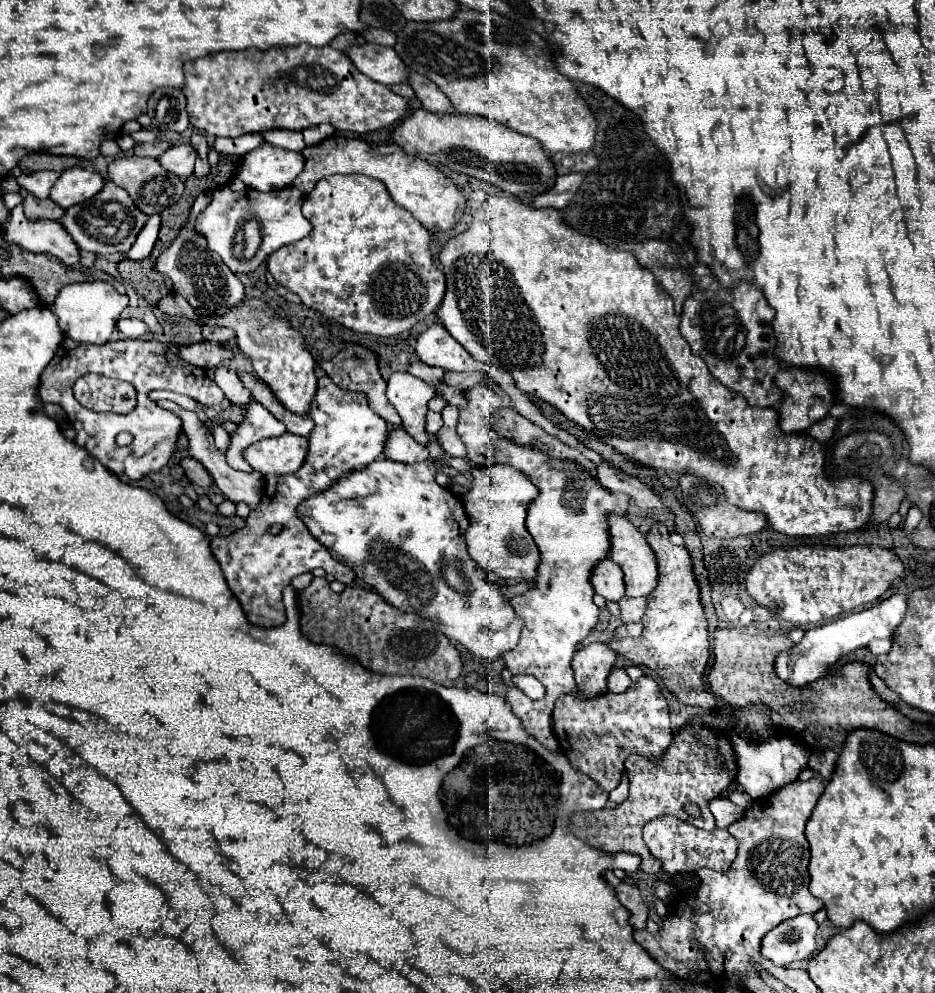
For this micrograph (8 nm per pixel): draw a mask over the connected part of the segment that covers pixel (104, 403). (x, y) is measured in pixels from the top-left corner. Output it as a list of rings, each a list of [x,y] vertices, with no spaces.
[[[86,374],[74,384],[76,400],[96,412],[128,414],[136,406],[136,390],[122,380]]]

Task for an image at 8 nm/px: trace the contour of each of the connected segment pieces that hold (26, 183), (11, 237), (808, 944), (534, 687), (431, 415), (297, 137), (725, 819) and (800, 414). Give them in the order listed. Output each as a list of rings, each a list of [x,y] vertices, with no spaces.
[[[32,172],[32,174],[22,174],[18,176],[18,184],[26,188],[30,194],[36,198],[48,198],[52,186],[58,180],[58,172]]]
[[[19,204],[14,210],[10,210],[8,220],[2,224],[2,238],[8,244],[20,246],[22,250],[28,250],[28,252],[52,254],[52,256],[60,258],[66,266],[74,266],[78,262],[78,258],[80,258],[78,246],[74,244],[72,236],[68,236],[68,232],[62,228],[60,222],[56,222],[56,220],[30,220],[24,214],[23,204]]]
[[[800,914],[784,920],[762,940],[762,956],[776,966],[790,966],[792,962],[808,958],[816,948],[818,924],[812,914]]]
[[[514,676],[514,684],[532,700],[540,700],[544,696],[544,686],[534,676]]]
[[[428,411],[426,415],[426,430],[430,435],[436,435],[436,432],[440,430],[442,426],[442,416],[438,412]]]
[[[276,130],[276,132],[264,132],[262,138],[274,146],[280,146],[284,150],[302,152],[306,148],[306,142],[302,138],[302,132],[288,132],[288,130]]]
[[[714,798],[710,802],[710,812],[716,818],[716,828],[728,828],[730,824],[734,824],[744,816],[744,810],[732,804],[728,798]]]
[[[782,368],[776,374],[776,386],[782,390],[782,400],[778,404],[780,430],[786,434],[798,434],[810,428],[814,422],[824,418],[834,406],[834,386],[822,372],[802,370],[802,368]]]

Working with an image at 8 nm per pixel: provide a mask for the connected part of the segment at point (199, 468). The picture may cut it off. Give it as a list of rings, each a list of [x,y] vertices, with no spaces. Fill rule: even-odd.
[[[184,458],[182,462],[182,468],[184,468],[184,474],[188,478],[188,482],[192,482],[194,486],[200,486],[200,488],[210,488],[212,486],[212,480],[210,480],[210,474],[206,472],[206,468],[194,460],[194,458]]]

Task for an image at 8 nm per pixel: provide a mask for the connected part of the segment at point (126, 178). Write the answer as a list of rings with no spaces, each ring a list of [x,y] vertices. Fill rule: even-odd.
[[[130,156],[130,158],[116,158],[110,166],[108,166],[108,174],[110,174],[110,180],[120,184],[122,188],[128,190],[130,198],[134,200],[134,204],[148,216],[156,214],[156,212],[162,212],[164,208],[168,208],[170,204],[176,204],[176,200],[182,196],[182,190],[184,190],[184,182],[164,170],[160,166],[158,160],[154,158],[138,158],[138,156]]]

